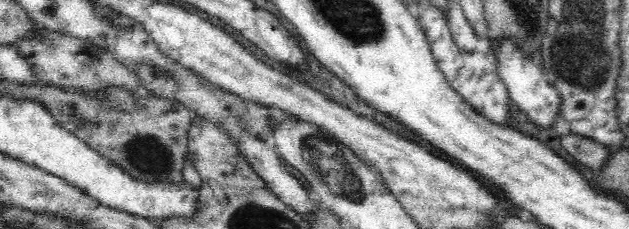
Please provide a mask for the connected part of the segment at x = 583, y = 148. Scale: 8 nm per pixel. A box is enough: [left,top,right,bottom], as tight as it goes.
[560,134,612,172]

